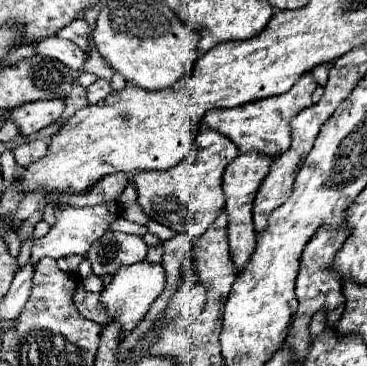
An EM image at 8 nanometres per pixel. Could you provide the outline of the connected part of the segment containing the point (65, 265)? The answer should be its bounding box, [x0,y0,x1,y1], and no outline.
[58,254,86,274]

